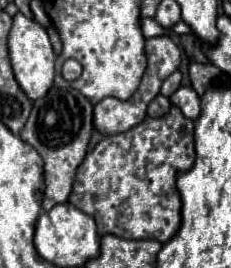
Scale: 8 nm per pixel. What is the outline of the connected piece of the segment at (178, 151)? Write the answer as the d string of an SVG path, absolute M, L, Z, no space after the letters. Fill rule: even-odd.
M172 105L162 117L146 117L126 133L104 137L80 163L68 203L92 215L100 235L112 233L124 239L154 239L166 243L176 233L176 227L180 227L176 173L188 171L196 157L192 127L192 119L184 117L182 111ZM142 183L146 183L146 189L140 199L134 193L136 189L140 191ZM154 193L162 195L158 197L158 205Z

